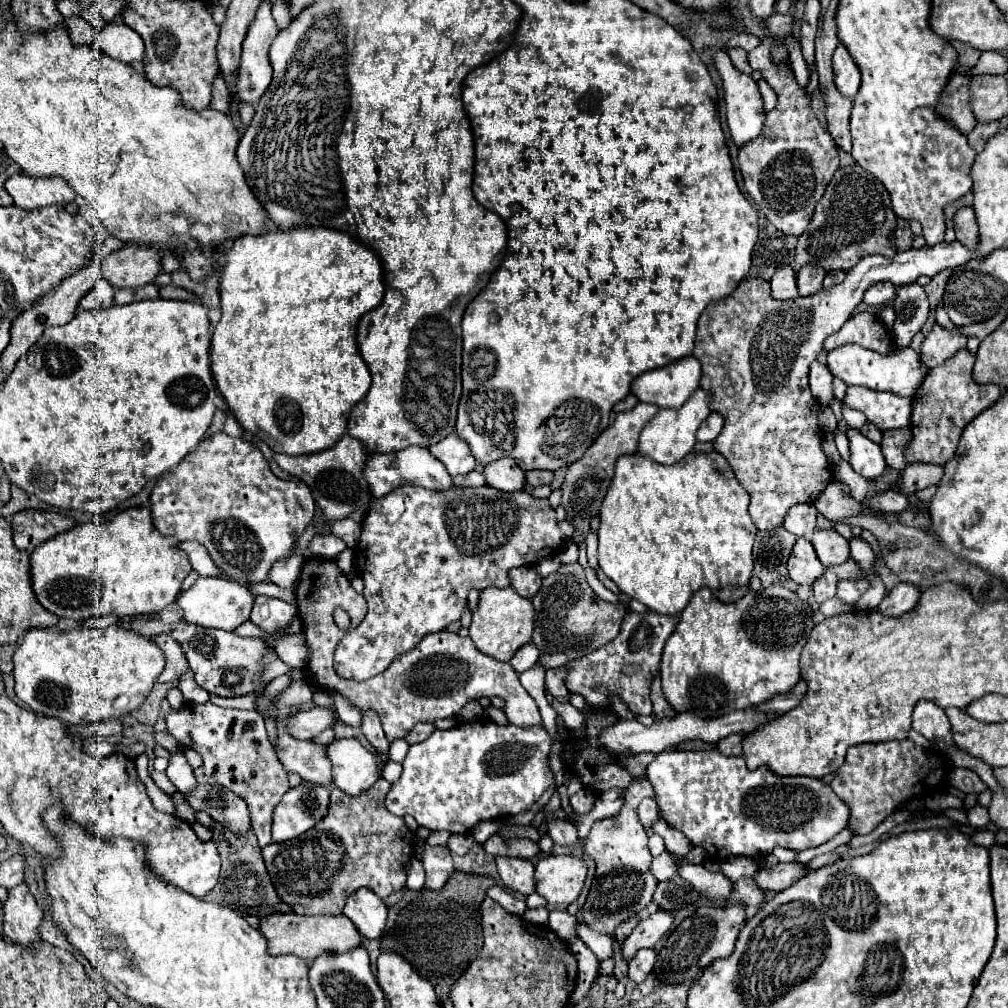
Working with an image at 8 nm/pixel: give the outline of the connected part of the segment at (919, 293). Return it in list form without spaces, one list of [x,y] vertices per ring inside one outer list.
[[[909,283],[901,285],[895,291],[893,299],[893,309],[895,309],[895,343],[909,347],[913,335],[921,331],[927,315],[929,315],[929,301],[919,283]]]

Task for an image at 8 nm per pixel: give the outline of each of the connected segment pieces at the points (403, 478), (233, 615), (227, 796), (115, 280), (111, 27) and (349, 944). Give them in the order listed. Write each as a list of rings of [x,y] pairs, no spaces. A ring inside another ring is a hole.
[[[411,445],[409,449],[369,457],[365,461],[363,475],[367,479],[367,485],[369,485],[369,491],[371,491],[373,497],[383,497],[383,495],[387,495],[389,491],[393,491],[395,487],[401,487],[401,485],[419,485],[419,487],[429,487],[429,489],[445,489],[453,483],[445,465],[439,459],[435,459],[425,447],[421,449],[417,445]]]
[[[199,577],[189,591],[177,597],[177,603],[185,613],[183,619],[189,623],[223,629],[223,631],[235,631],[241,623],[249,621],[253,595],[245,585],[239,585],[237,581],[229,581],[227,577]]]
[[[197,783],[183,797],[193,811],[209,813],[219,825],[231,829],[231,833],[245,837],[245,833],[251,829],[247,803],[221,785]]]
[[[125,245],[103,259],[103,277],[115,287],[141,287],[161,273],[161,251],[149,245]]]
[[[109,23],[105,29],[98,31],[93,44],[99,49],[103,49],[109,57],[131,63],[131,61],[141,61],[145,43],[141,35],[133,29],[129,29],[125,23]]]
[[[273,913],[263,917],[259,923],[259,931],[267,939],[269,955],[297,955],[307,963],[321,953],[345,953],[361,943],[361,935],[357,933],[355,925],[345,915],[293,915],[293,913]]]

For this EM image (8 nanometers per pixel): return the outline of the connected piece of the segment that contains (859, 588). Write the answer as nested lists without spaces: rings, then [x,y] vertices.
[[[841,579],[837,581],[837,597],[855,605],[867,587],[869,587],[867,579]]]

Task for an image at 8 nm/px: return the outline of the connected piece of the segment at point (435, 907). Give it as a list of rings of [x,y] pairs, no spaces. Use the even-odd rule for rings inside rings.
[[[455,871],[441,891],[419,891],[411,903],[407,903],[405,893],[405,897],[389,909],[387,929],[381,937],[381,951],[401,953],[421,977],[435,987],[439,1001],[447,1001],[453,983],[483,945],[479,905],[491,885],[495,885],[491,877]],[[389,931],[393,931],[393,935],[389,935]]]

